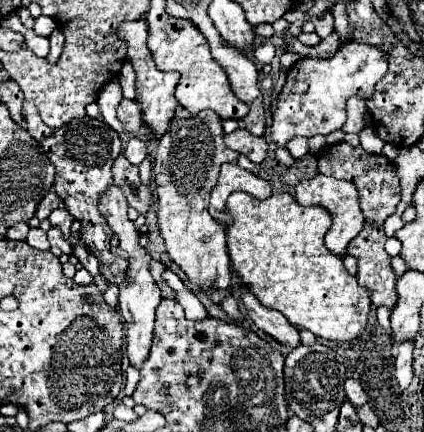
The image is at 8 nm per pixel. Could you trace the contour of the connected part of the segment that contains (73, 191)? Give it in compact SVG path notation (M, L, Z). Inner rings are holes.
M23 103L23 113L25 113L27 131L31 133L33 139L37 139L37 143L43 147L43 151L57 169L53 191L61 197L65 209L83 223L81 237L87 251L99 259L99 271L107 279L107 283L121 285L127 271L127 259L119 259L111 253L109 241L113 233L111 227L107 225L107 219L99 213L99 197L113 183L111 165L123 151L123 143L117 131L113 131L103 119L93 119L87 115L79 121L71 121L71 125L67 125L65 129L51 129L39 119L31 103Z

